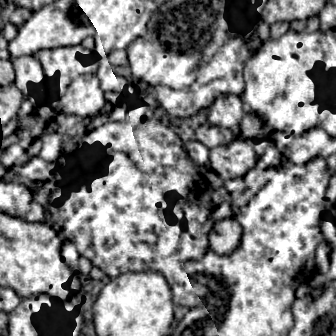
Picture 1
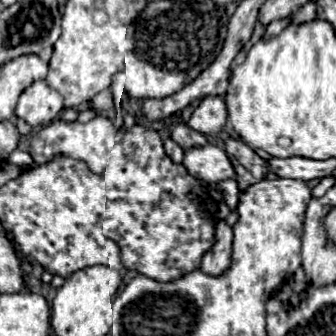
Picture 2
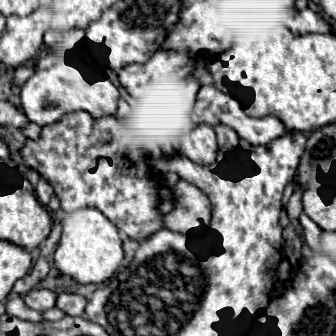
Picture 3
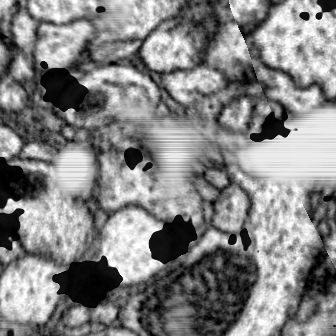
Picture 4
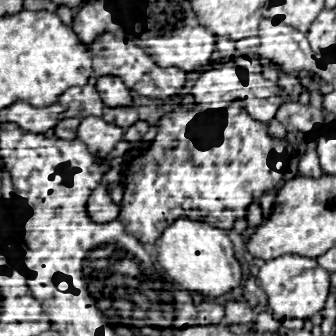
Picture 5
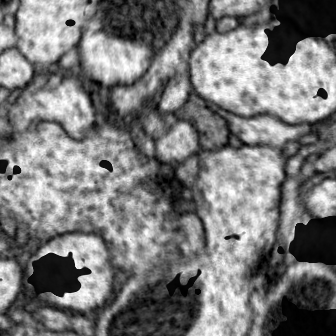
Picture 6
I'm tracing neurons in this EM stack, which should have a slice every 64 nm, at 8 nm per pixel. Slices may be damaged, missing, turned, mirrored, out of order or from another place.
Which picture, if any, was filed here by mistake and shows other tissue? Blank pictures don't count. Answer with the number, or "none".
none

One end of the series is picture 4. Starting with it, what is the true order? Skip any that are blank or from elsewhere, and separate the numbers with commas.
4, 3, 5, 1, 6, 2

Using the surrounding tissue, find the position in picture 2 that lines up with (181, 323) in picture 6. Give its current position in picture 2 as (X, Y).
(185, 327)

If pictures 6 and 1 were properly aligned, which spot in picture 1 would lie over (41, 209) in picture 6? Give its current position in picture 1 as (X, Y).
(105, 244)

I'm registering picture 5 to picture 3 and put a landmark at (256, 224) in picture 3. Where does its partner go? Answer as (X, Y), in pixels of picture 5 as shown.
(41, 209)

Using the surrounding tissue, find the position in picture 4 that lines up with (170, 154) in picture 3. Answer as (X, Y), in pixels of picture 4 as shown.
(221, 162)

